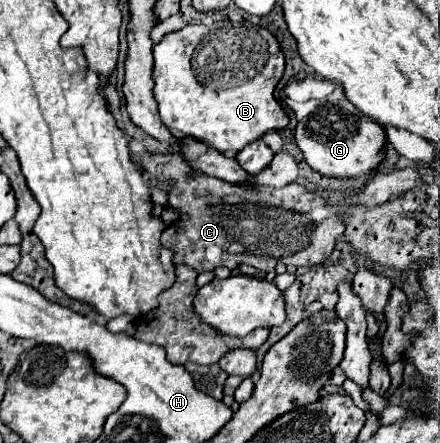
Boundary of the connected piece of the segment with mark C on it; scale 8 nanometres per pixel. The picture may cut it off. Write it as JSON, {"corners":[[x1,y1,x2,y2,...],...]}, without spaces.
{"corners":[[134,155,134,161,144,167,146,173,152,177,160,177,162,187,168,189,168,205,178,209,180,215,188,215,190,219,180,219,176,225,176,237,164,237,162,245,176,251,174,265,186,263,198,273,202,271,214,271,216,267,228,267,236,269,238,265,246,263,260,271,272,271,276,263,294,265,294,267,314,267,320,265,324,259,330,257,338,237,344,233,344,213,336,211,332,205,324,201,322,195,316,191,306,189,304,185,292,183,282,189,274,187,262,187,256,185,256,189,240,189,240,185,230,185,222,179,204,175,194,171,180,155]]}

